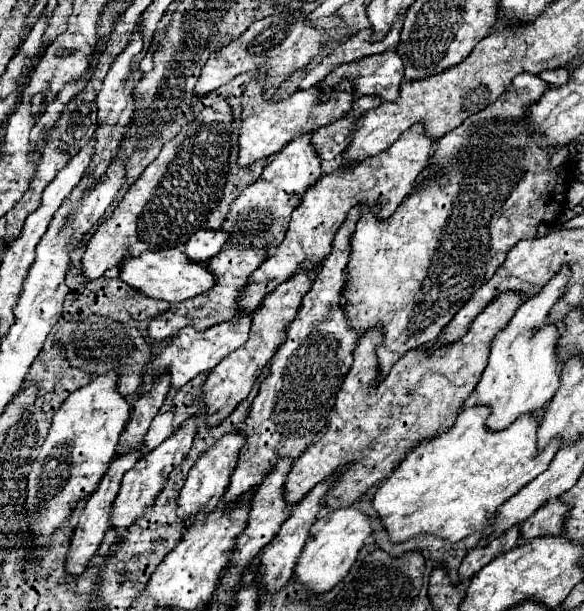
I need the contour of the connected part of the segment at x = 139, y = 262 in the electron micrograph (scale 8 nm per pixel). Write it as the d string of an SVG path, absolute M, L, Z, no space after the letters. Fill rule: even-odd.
M180 249L144 251L138 257L124 253L124 259L120 261L120 279L128 283L132 289L140 291L142 295L152 299L164 299L168 303L180 303L192 299L214 285L212 273L200 263L190 263Z

